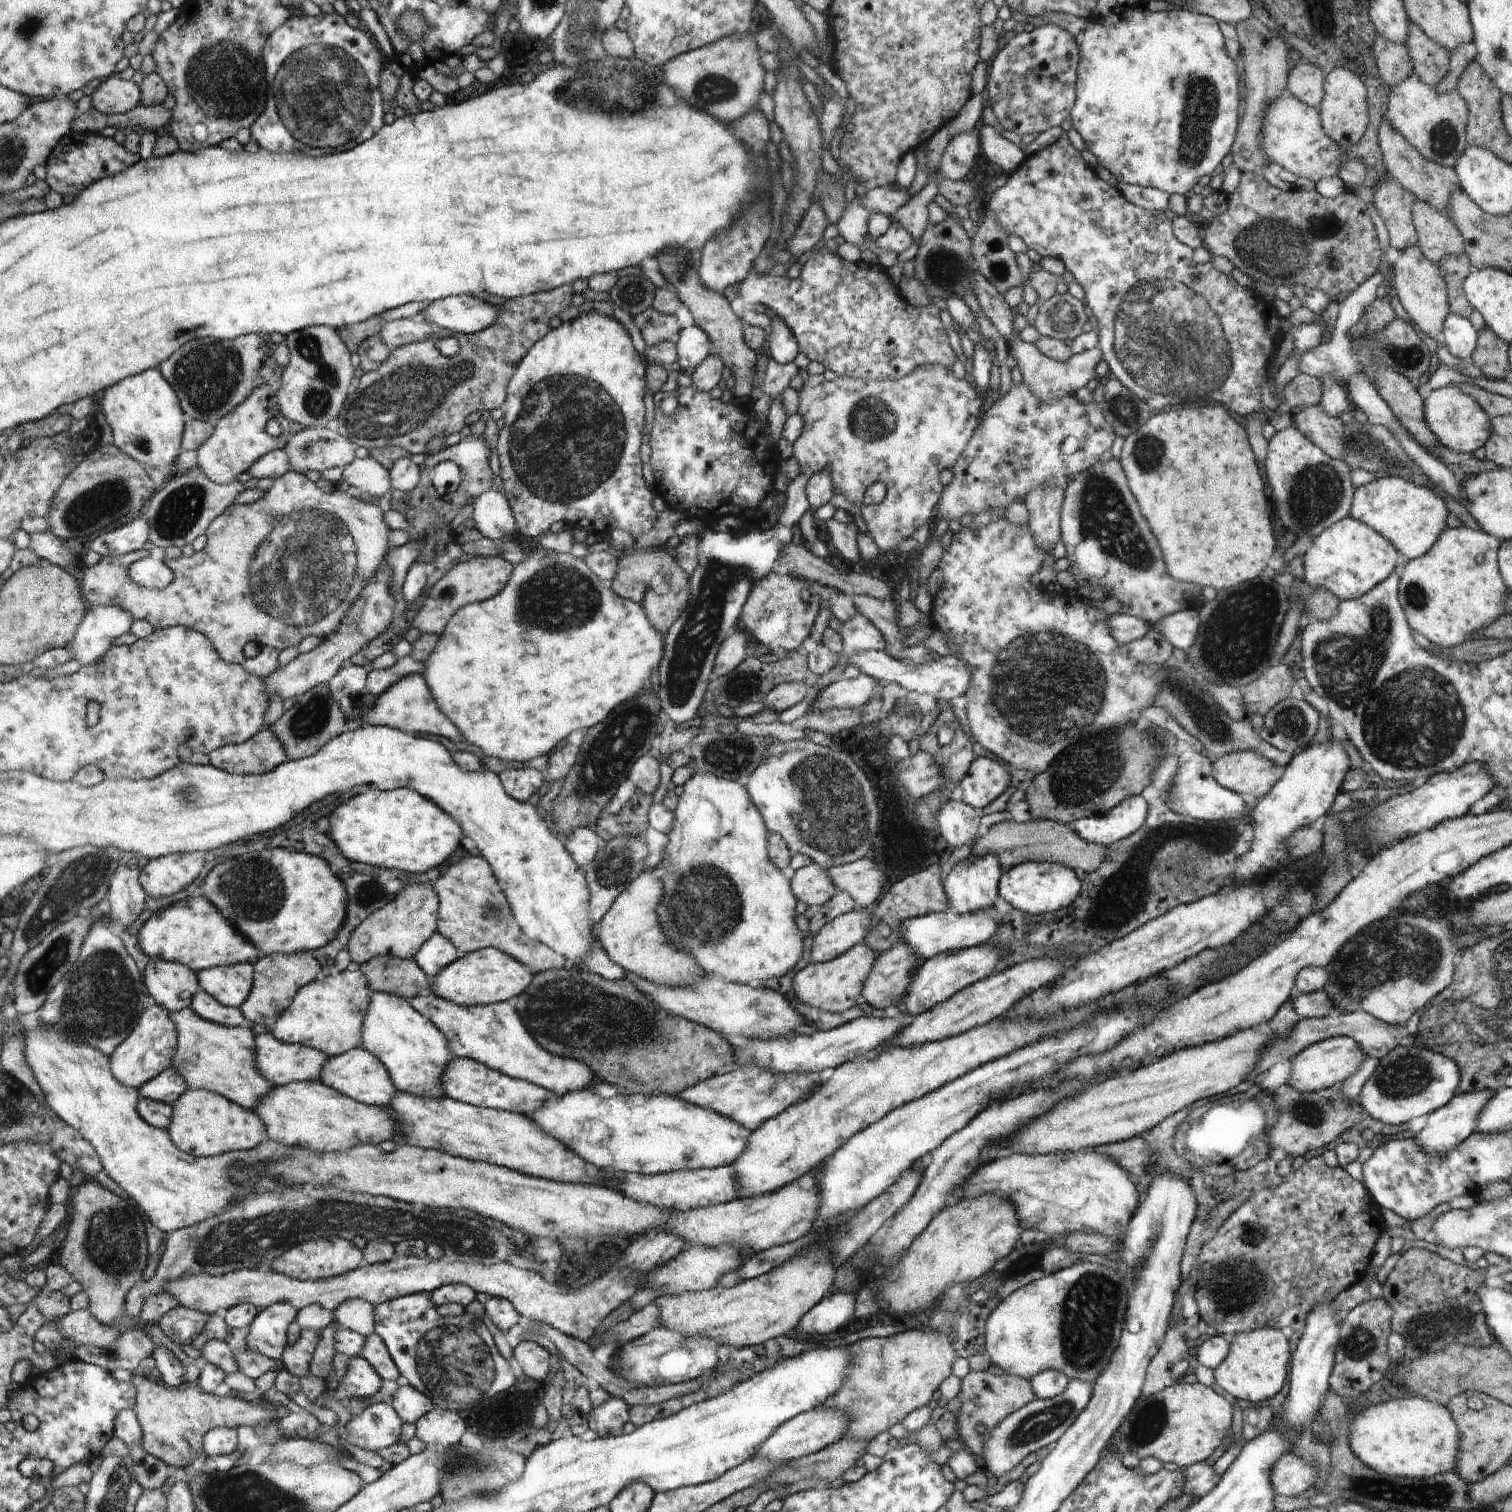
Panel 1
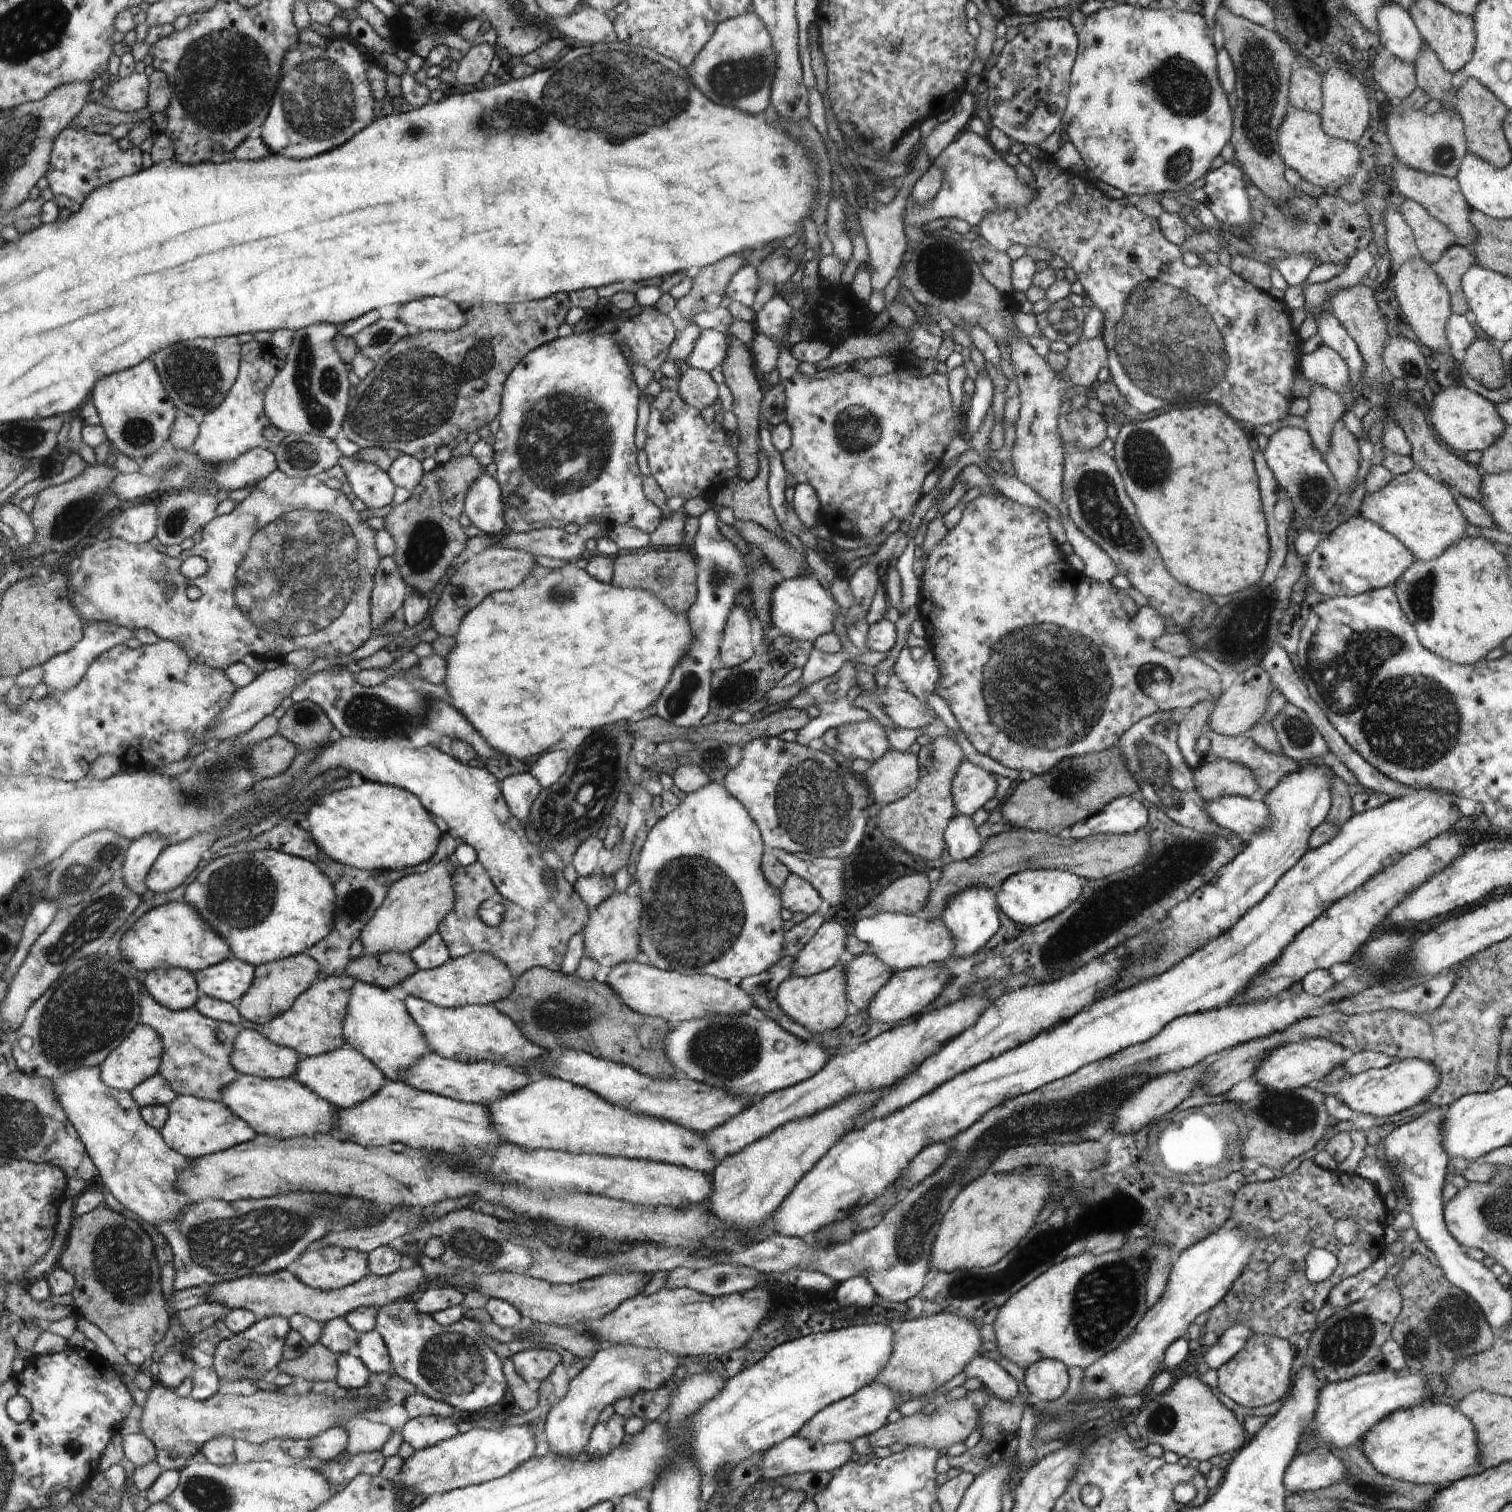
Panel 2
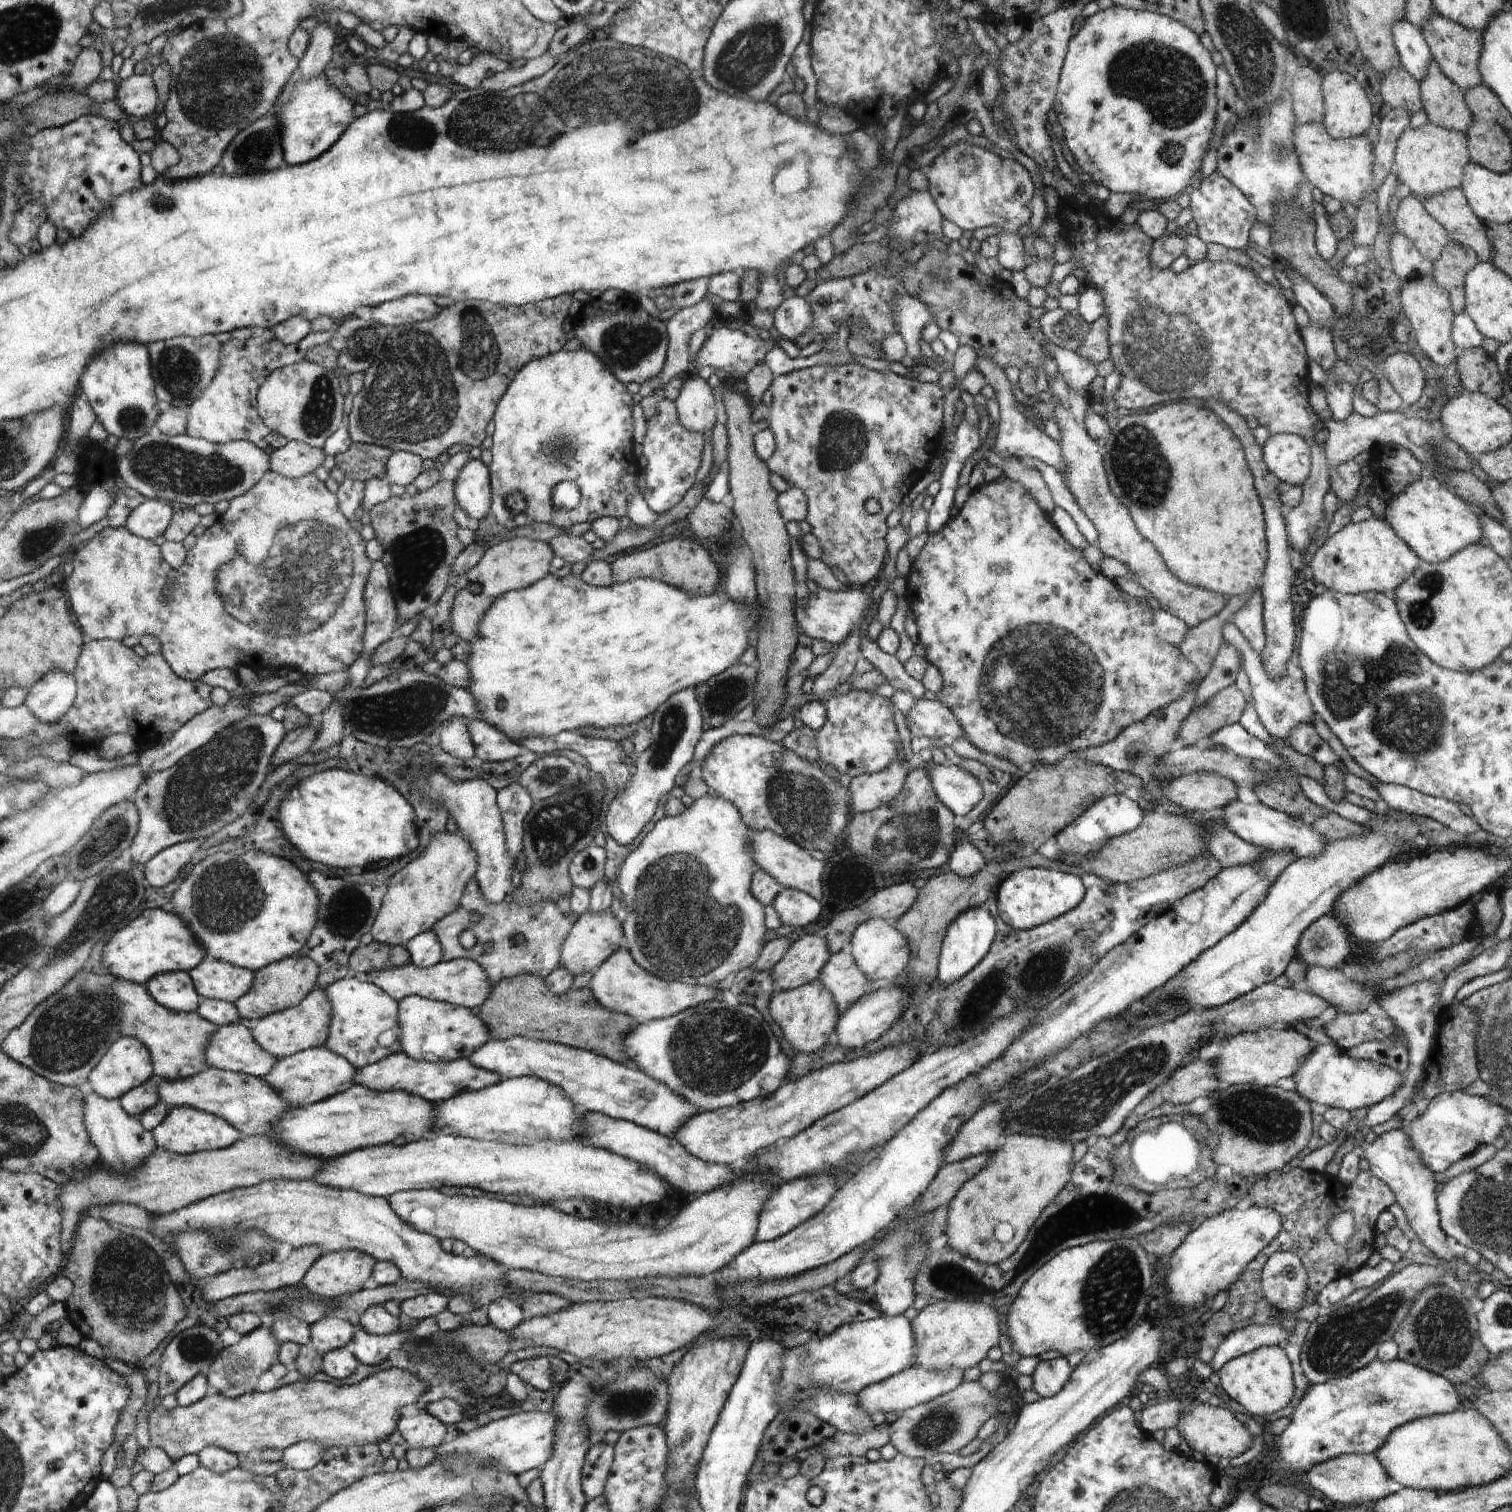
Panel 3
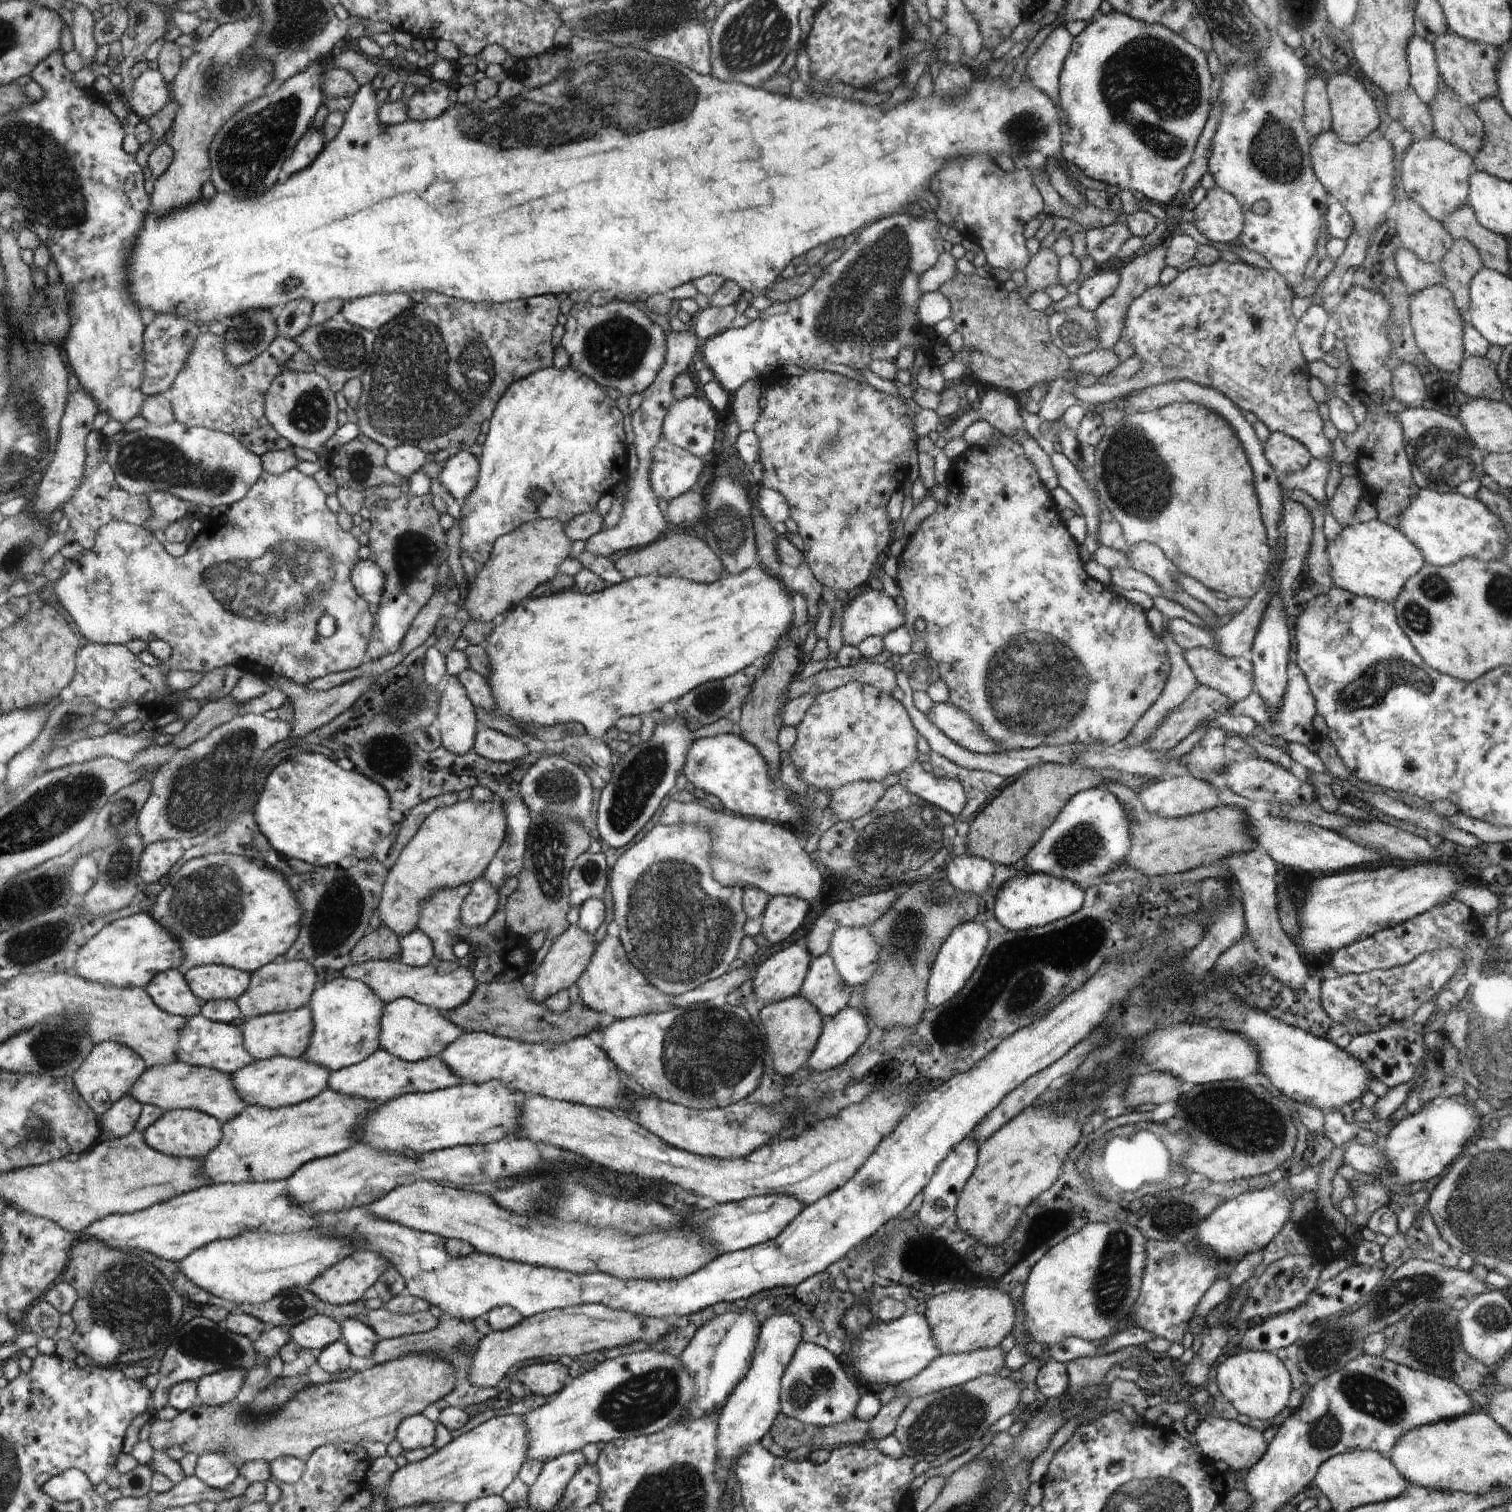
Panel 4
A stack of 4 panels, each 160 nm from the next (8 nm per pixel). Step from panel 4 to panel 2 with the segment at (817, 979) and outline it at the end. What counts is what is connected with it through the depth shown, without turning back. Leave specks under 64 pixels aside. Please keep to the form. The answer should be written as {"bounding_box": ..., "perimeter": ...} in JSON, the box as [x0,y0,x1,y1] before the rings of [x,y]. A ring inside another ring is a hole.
{"bounding_box":[842,953,894,1011],"perimeter":[[[874,953],[846,957],[842,965],[847,972],[848,1000],[860,1011],[869,1008],[894,974]]]}

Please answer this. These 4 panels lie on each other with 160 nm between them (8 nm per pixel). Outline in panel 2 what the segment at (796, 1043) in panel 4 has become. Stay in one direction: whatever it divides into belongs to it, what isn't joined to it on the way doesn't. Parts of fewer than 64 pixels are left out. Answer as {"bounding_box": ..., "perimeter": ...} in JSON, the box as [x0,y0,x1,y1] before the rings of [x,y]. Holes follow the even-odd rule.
{"bounding_box":[777,961,847,1038],"perimeter":[[[840,961],[835,967],[807,977],[790,975],[779,984],[777,990],[778,1004],[784,1012],[808,1029],[815,1038],[822,1036],[826,1031],[839,1028],[846,1022],[847,972]]]}

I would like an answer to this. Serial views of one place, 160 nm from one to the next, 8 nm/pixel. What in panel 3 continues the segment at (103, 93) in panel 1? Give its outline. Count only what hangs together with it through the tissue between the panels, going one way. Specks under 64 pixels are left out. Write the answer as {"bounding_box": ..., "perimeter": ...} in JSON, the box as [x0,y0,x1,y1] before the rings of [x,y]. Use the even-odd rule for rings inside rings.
{"bounding_box":[119,74,162,120],"perimeter":[[[136,74],[121,82],[119,100],[128,115],[135,120],[144,120],[162,110],[162,100],[153,75]]]}

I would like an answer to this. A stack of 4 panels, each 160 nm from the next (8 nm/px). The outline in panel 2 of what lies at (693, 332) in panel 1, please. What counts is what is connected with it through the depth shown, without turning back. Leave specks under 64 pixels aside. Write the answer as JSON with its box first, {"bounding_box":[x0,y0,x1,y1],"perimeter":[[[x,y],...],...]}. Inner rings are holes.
{"bounding_box":[685,329,729,373],"perimeter":[[[701,329],[690,356],[685,360],[685,366],[710,373],[722,364],[728,350],[729,338],[724,331]]]}

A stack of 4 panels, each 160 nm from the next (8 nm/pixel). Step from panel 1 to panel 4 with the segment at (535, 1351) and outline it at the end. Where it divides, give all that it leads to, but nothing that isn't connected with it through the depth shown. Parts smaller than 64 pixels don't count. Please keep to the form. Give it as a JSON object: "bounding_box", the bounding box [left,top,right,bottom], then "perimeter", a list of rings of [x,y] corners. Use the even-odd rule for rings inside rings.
{"bounding_box":[515,1362,568,1397],"perimeter":[[[544,1362],[519,1368],[515,1377],[532,1393],[549,1397],[565,1387],[568,1375],[568,1367],[562,1363]]]}

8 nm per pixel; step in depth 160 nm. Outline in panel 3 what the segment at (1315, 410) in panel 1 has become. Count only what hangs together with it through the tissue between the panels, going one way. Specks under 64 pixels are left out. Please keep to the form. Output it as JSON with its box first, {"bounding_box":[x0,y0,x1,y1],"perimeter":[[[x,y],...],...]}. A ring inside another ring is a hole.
{"bounding_box":[1330,460,1362,502],"perimeter":[[[1350,460],[1346,464],[1336,466],[1330,473],[1331,490],[1340,501],[1348,502],[1354,500],[1360,494],[1360,486],[1362,484],[1362,469],[1356,462]]]}

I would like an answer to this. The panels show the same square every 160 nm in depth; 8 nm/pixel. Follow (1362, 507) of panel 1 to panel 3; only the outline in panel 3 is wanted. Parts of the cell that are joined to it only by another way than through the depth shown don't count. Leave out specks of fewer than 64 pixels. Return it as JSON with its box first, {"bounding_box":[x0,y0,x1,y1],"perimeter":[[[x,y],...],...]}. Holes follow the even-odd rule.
{"bounding_box":[1383,477,1486,562],"perimeter":[[[1421,477],[1410,484],[1402,494],[1391,498],[1387,502],[1383,520],[1423,562],[1444,562],[1466,546],[1486,543],[1480,511],[1451,493],[1435,478]]]}

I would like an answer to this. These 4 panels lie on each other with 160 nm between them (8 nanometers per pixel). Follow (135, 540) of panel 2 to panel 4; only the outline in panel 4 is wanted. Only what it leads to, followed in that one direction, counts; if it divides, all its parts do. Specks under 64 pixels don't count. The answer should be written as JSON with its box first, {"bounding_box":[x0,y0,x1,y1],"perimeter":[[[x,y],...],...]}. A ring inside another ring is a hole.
{"bounding_box":[142,491,192,533],"perimeter":[[[152,491],[149,497],[153,515],[151,522],[142,527],[146,527],[153,533],[186,518],[188,508],[192,505],[190,501],[185,501],[182,497],[166,491]]]}

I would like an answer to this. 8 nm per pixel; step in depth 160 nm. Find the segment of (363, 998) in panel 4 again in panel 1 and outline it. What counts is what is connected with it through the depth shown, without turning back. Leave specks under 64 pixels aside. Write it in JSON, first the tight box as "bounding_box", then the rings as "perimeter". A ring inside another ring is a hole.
{"bounding_box":[361,991,454,1099],"perimeter":[[[376,991],[365,1017],[361,1046],[385,1064],[398,1090],[425,1099],[442,1099],[443,1075],[454,1056],[447,1037],[420,1014],[409,1000]]]}

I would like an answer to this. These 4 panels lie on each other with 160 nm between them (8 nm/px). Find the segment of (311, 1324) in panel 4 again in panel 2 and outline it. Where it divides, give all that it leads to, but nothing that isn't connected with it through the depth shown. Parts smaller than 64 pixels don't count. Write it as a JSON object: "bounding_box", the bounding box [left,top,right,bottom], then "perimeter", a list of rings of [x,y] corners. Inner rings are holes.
{"bounding_box":[319,1317,359,1356],"perimeter":[[[344,1317],[332,1319],[323,1324],[319,1342],[338,1356],[347,1353],[359,1341],[357,1332]]]}

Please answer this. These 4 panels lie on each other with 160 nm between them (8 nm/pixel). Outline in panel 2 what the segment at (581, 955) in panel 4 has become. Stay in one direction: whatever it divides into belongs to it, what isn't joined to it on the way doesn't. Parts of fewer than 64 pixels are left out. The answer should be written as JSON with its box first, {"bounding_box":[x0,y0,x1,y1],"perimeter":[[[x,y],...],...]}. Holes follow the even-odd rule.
{"bounding_box":[583,892,645,966],"perimeter":[[[625,892],[612,893],[600,906],[597,906],[583,928],[585,954],[602,966],[616,966],[642,960],[641,952],[641,913],[645,904],[640,895],[629,896]]]}

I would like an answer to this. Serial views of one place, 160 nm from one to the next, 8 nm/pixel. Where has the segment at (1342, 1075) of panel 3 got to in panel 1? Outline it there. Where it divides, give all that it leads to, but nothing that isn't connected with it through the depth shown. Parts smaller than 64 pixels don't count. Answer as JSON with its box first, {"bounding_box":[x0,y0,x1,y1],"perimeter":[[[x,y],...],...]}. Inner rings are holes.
{"bounding_box":[1358,1047,1459,1125],"perimeter":[[[1396,1047],[1379,1059],[1372,1076],[1363,1083],[1358,1098],[1359,1106],[1373,1119],[1389,1125],[1400,1125],[1447,1105],[1456,1096],[1459,1082],[1459,1066],[1450,1057],[1427,1048]]]}

